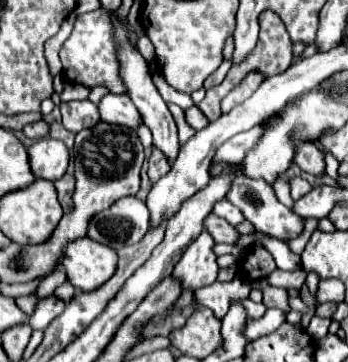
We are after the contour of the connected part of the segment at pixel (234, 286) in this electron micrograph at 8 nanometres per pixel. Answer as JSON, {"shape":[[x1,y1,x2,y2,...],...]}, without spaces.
{"shape":[[237,277,227,283,215,281,215,285,195,291,195,299,201,305,209,307,217,319,223,319,223,315,231,307,231,301,247,299,247,297,249,297,249,281,237,281]]}

